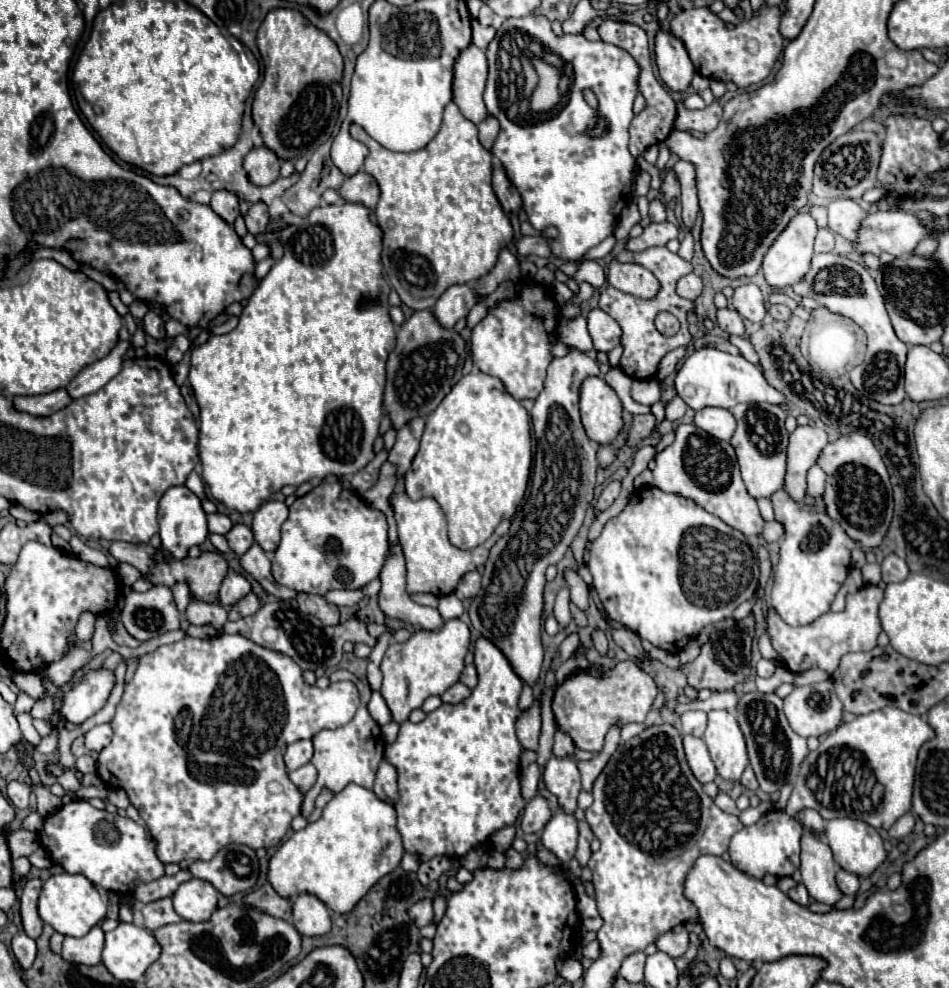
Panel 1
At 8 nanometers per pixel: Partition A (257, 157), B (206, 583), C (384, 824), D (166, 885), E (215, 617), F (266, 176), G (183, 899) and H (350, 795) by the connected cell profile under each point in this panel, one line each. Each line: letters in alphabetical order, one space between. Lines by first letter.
A F
B
C H
D
E
G

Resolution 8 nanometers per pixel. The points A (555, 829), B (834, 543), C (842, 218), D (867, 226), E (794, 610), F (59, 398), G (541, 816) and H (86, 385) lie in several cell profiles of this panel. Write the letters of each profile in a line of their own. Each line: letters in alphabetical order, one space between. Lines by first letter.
A
B E
C
D
F
G
H

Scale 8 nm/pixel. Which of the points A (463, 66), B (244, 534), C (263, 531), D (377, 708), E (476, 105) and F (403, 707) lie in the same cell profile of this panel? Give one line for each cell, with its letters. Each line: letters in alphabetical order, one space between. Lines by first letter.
A E
B
C
D
F

